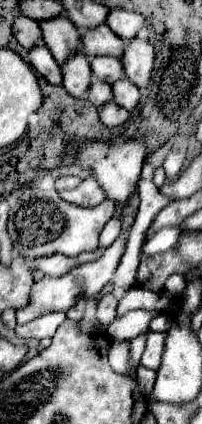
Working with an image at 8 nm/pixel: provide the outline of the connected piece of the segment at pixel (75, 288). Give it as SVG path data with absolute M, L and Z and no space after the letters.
M121 233L117 237L117 241L109 249L105 249L101 259L79 265L79 267L71 269L71 273L65 273L61 277L47 277L45 275L37 283L33 283L31 293L29 293L29 303L17 311L17 323L21 323L21 325L29 323L31 319L37 319L37 317L41 317L45 313L53 313L53 311L69 311L77 303L77 299L95 297L111 281L111 277L121 261L121 255L125 253L125 243L127 243L127 233Z

